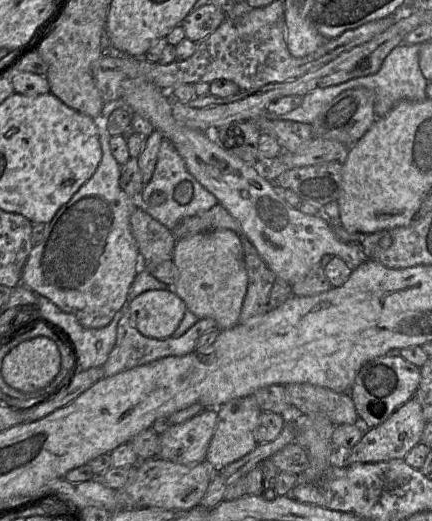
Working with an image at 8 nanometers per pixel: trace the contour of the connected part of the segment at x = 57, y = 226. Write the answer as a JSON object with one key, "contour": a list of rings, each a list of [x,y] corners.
{"contour":[[[96,119],[96,126],[102,147],[101,162],[91,178],[57,211],[45,237],[31,250],[22,273],[21,284],[48,298],[64,312],[74,314],[85,308],[121,310],[141,267],[140,251],[130,224],[131,214],[139,205],[138,199],[130,197],[120,186],[121,165],[111,152],[112,135],[106,120]]]}

